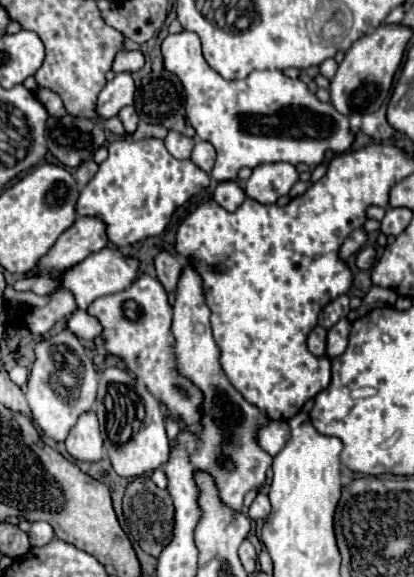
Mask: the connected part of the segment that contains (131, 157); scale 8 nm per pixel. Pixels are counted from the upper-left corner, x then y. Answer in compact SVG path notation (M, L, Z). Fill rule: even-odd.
M116 140L108 146L108 158L100 164L96 176L84 186L76 202L76 214L102 218L112 246L132 246L150 236L160 236L172 214L192 196L208 188L210 174L192 164L176 160L162 140Z

